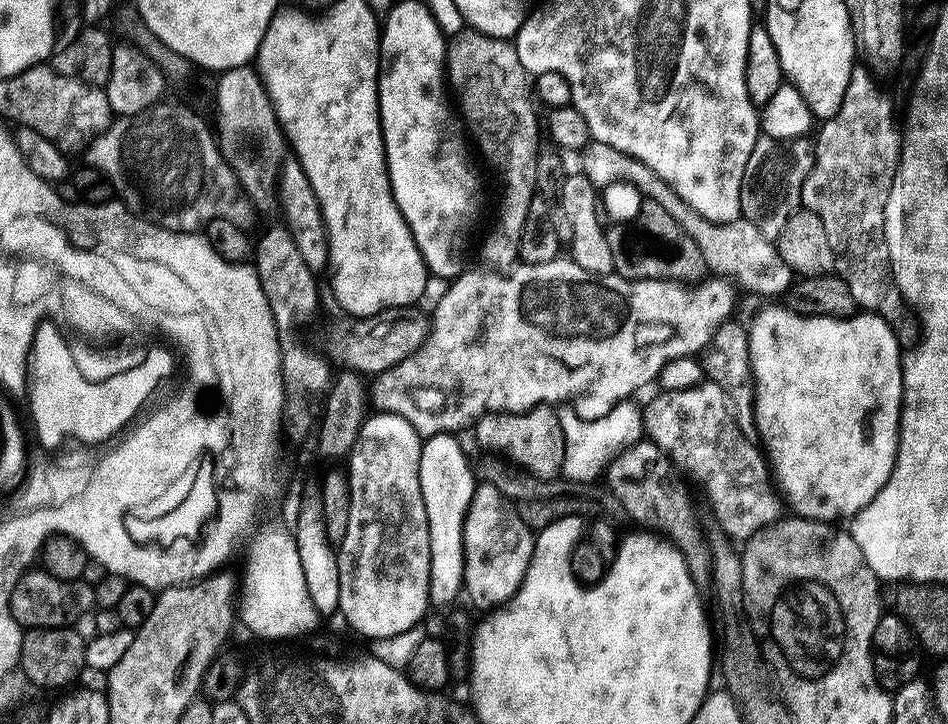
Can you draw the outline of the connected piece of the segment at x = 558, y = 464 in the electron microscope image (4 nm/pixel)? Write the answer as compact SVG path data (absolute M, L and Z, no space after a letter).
M545 403L526 412L485 412L474 425L481 449L501 452L517 469L537 480L550 481L561 475L564 467L564 431L555 407Z

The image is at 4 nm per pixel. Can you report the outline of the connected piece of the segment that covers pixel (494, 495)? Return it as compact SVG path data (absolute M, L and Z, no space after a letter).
M480 482L472 495L468 514L464 519L464 587L463 591L480 608L499 609L507 605L522 586L526 570L530 566L534 532L522 522L517 505L504 496L492 484Z

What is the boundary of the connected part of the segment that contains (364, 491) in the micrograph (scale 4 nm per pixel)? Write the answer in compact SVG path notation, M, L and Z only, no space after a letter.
M377 411L365 419L360 433L356 439L356 444L352 447L350 455L347 457L346 475L350 492L350 518L354 518L354 494L356 500L376 500L384 494L386 488L392 486L396 488L396 482L406 482L402 484L408 488L414 488L414 478L420 478L420 450L422 447L422 437L416 433L414 426L406 422L406 418L395 416L393 412Z

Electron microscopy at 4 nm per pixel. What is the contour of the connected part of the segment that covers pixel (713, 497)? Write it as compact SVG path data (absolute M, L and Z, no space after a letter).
M704 382L695 388L673 392L660 390L657 393L644 408L647 439L657 444L677 467L684 467L704 487L704 492L708 495L708 504L716 515L713 516L715 523L720 525L725 535L736 542L747 542L779 521L782 516L782 496L770 475L769 461L765 453L759 447L756 449L749 436L736 425L724 391L714 383Z

